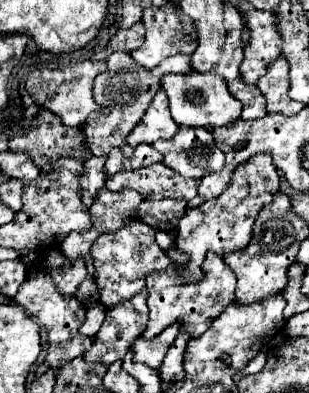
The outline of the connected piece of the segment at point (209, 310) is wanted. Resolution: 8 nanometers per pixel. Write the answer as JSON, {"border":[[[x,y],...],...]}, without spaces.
{"border":[[[176,248],[166,250],[166,254],[168,254],[168,258],[172,258],[172,264],[166,270],[148,276],[148,280],[146,280],[150,322],[146,326],[146,332],[142,332],[142,336],[154,338],[158,332],[162,332],[162,328],[170,326],[176,320],[182,322],[182,330],[190,332],[190,336],[200,336],[202,332],[206,332],[210,318],[218,316],[228,304],[234,302],[234,288],[236,288],[234,272],[230,272],[230,268],[226,268],[226,264],[224,264],[224,260],[220,256],[210,252],[206,256],[204,266],[202,266],[206,276],[202,280],[198,280],[198,282],[184,284],[180,280],[180,276],[178,276],[174,264],[186,264],[188,258],[182,252],[178,252]]]}

